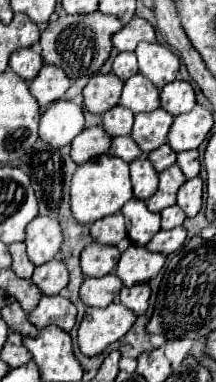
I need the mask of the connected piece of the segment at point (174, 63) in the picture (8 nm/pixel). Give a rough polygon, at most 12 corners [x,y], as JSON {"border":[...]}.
{"border":[[162,43],[136,49],[140,73],[156,87],[174,81],[180,59]]}

